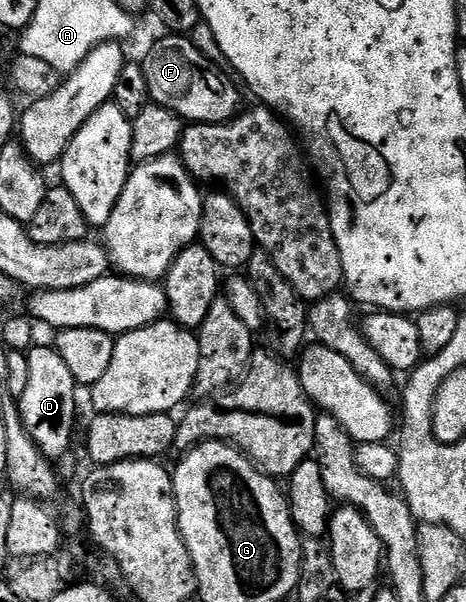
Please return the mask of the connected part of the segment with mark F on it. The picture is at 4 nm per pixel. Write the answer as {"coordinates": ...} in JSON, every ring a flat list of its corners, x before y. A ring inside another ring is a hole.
{"coordinates":[[182,34,166,37,141,61,153,103,172,110,190,124,223,124,240,111,239,85,229,80,196,45],[238,87,238,88,237,88]]}

